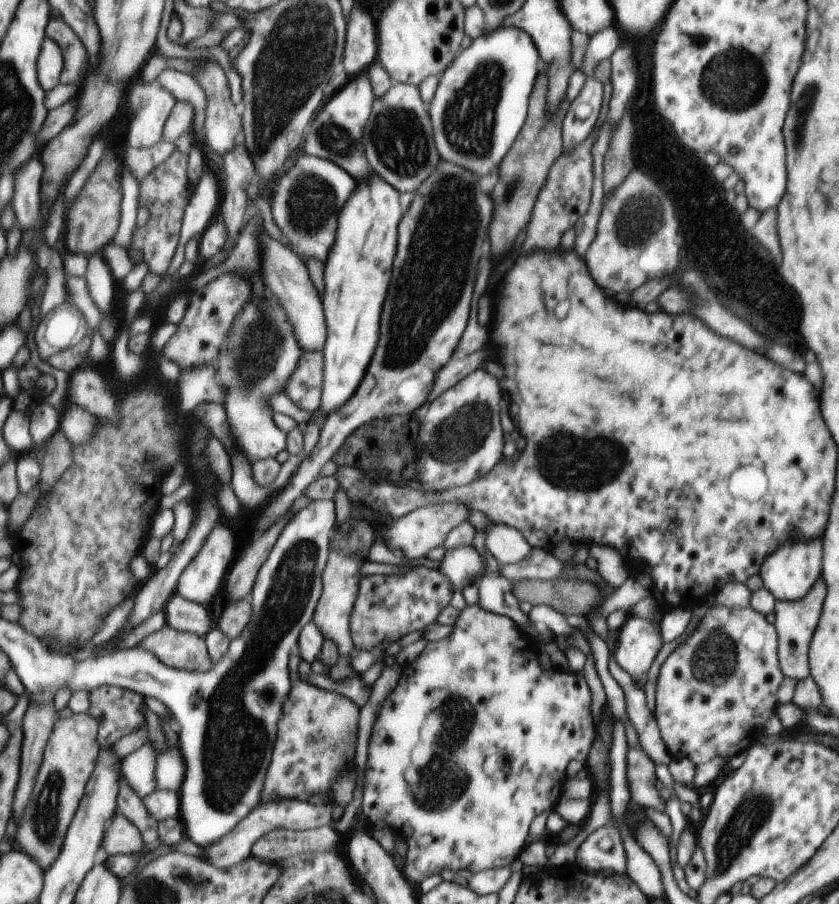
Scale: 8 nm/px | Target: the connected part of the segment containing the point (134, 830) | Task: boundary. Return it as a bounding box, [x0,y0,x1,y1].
[102,812,144,856]

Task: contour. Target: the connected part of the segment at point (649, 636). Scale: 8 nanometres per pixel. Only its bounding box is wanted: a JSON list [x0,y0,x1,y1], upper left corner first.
[615,615,662,690]

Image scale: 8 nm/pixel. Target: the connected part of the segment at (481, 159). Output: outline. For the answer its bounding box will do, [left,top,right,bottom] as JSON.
[427,25,544,180]

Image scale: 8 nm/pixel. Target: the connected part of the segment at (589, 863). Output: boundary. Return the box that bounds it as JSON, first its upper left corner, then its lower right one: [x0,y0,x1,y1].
[575,826,625,874]

